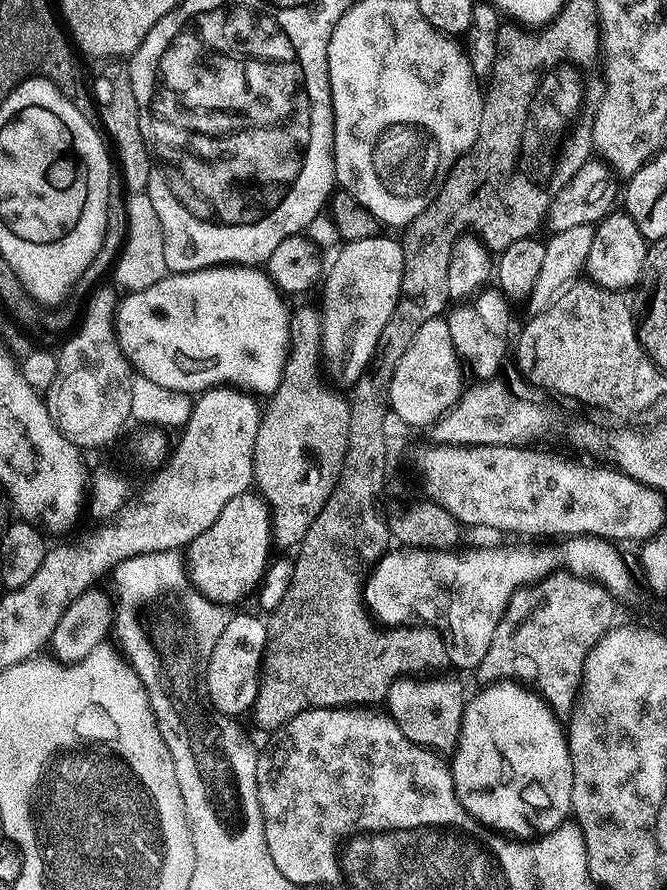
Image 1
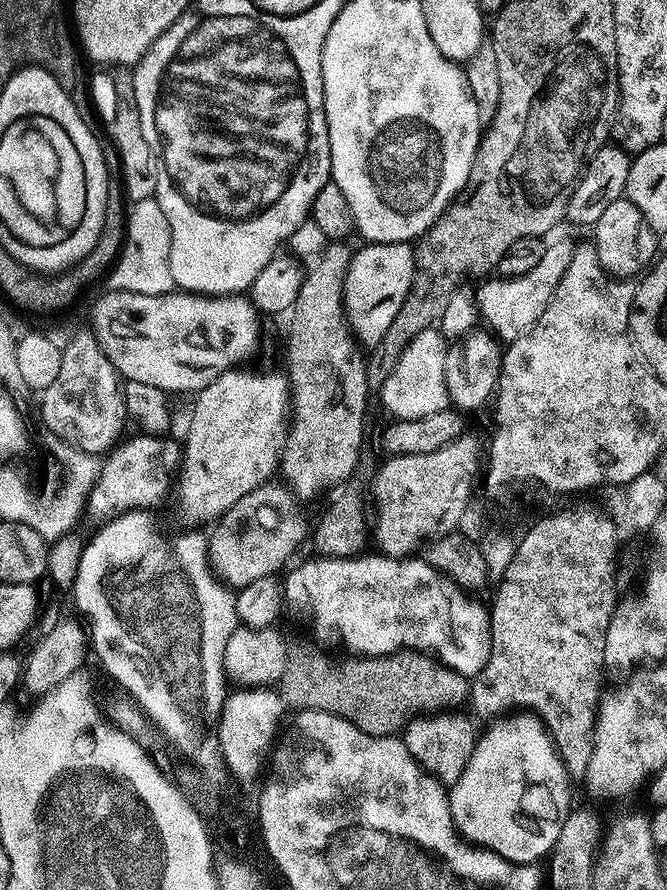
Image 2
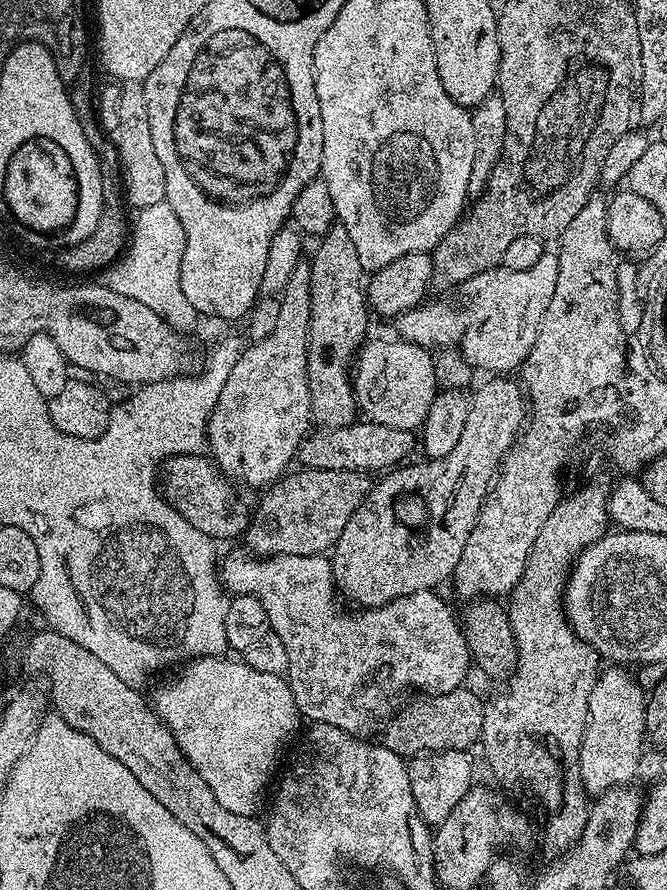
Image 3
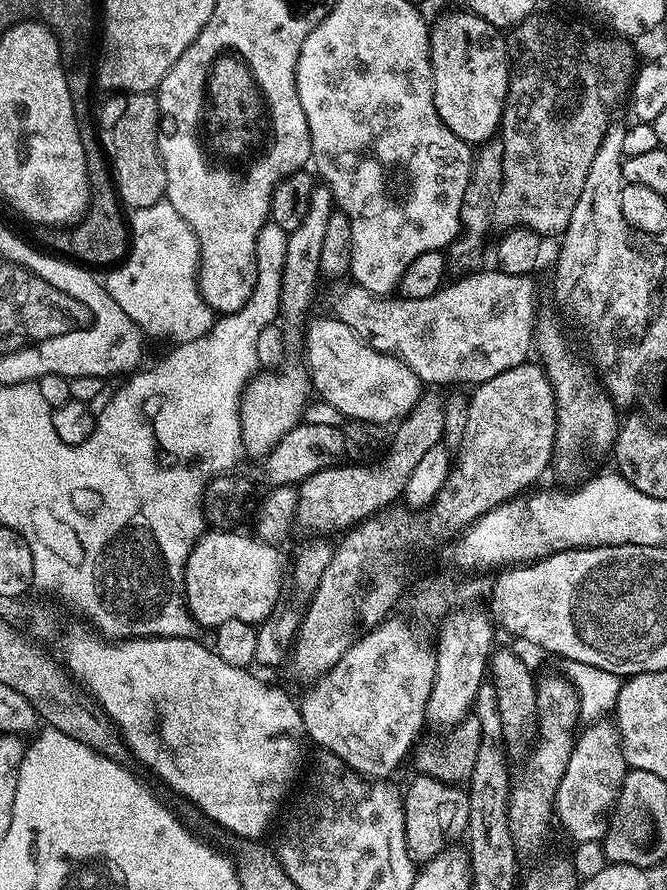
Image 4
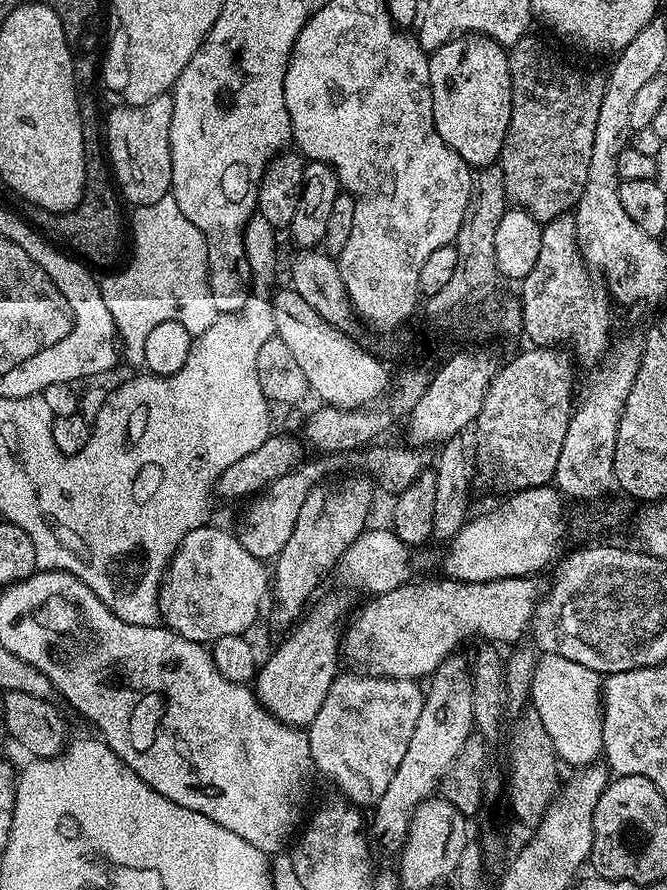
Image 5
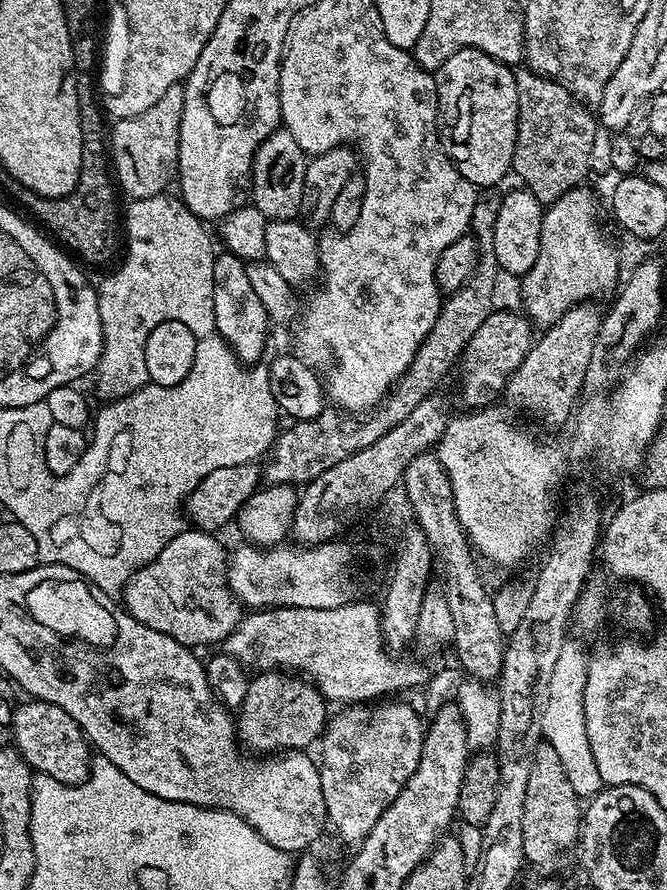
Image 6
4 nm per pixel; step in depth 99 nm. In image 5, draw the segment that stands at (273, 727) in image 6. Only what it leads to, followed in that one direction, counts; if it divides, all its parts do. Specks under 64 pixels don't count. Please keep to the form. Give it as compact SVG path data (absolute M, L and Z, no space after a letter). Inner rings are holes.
M324 600L310 612L291 629L292 637L282 641L276 653L259 665L254 677L256 699L284 724L298 729L312 724L318 710L322 710L322 702L326 702L326 694L338 675L336 667L342 661L338 651L342 636L332 629L336 620L335 602Z

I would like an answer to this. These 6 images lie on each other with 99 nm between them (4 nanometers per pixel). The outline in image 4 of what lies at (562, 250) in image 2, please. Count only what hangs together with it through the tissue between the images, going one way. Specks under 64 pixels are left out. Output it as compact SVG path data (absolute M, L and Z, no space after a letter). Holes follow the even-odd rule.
M499 270L464 274L461 280L445 283L426 298L393 298L391 295L376 296L361 284L353 283L336 300L335 319L340 320L354 334L363 338L370 348L395 354L405 360L414 374L428 386L475 386L525 363L534 348L536 324L536 284L532 276L515 276Z

